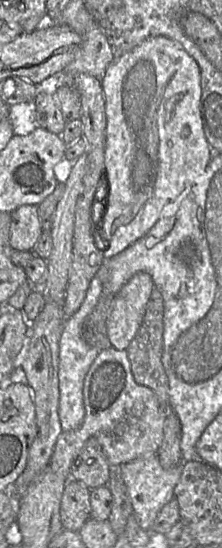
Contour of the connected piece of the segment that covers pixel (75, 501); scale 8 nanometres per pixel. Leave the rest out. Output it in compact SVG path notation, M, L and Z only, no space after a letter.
M76 480L67 481L60 503L60 521L63 529L79 532L90 518L90 491Z

